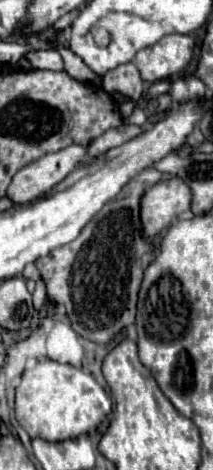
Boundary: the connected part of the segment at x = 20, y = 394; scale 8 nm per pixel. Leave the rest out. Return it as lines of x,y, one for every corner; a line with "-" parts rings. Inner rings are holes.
42,360
34,368
26,370
20,386
16,388
18,424
30,438
42,438
48,442
62,442
94,430
108,416
110,408
110,396
92,374
54,360

